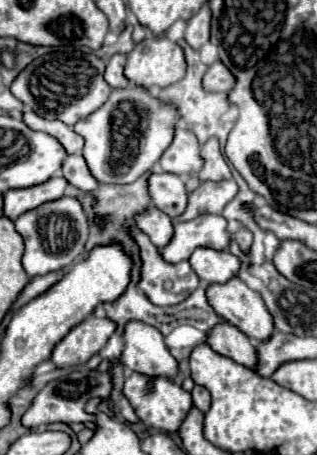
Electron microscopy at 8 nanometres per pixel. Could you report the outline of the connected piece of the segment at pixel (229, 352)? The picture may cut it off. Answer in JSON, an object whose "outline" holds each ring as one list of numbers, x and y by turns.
{"outline":[[223,321,217,323,209,333,207,333,207,341,205,341,213,351,217,351,219,355,231,357,233,361,253,369,257,363,257,353,255,353,255,343,243,335,235,325]]}

